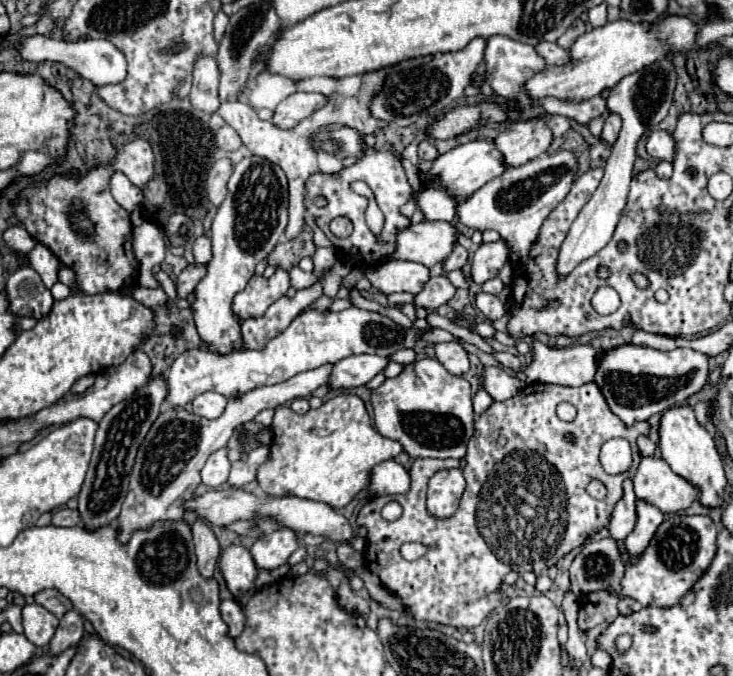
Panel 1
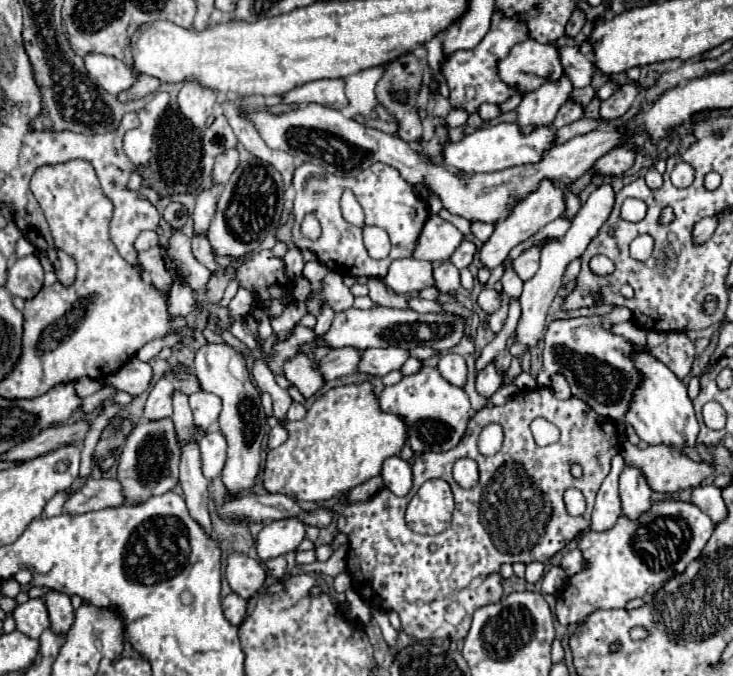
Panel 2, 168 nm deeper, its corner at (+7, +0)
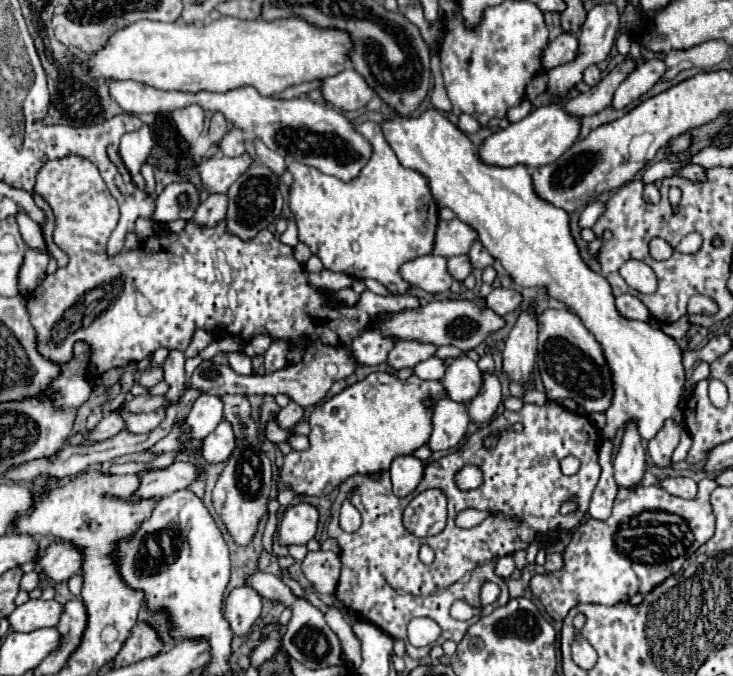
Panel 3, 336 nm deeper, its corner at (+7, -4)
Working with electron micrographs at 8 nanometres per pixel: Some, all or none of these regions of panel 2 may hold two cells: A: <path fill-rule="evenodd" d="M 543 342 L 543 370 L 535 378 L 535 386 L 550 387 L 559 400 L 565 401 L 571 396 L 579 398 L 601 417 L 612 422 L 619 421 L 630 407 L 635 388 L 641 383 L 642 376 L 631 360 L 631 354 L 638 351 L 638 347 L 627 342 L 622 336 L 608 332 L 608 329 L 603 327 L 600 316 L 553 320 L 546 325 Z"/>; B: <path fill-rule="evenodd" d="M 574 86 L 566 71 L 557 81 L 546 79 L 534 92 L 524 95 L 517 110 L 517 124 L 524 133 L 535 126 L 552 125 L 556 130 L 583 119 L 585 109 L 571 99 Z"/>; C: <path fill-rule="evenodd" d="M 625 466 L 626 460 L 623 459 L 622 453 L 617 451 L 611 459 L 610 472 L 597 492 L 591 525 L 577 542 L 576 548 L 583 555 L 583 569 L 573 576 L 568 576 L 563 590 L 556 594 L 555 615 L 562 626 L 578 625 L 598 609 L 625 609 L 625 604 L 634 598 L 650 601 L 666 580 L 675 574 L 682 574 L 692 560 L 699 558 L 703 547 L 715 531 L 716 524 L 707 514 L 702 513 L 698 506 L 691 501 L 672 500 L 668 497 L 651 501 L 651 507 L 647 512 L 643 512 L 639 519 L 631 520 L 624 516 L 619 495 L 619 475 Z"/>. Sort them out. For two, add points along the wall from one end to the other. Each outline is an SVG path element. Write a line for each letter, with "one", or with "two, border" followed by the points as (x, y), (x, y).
A: two, border (550, 386), (551, 378), (558, 373), (568, 383), (571, 395)
B: two, border (570, 99), (556, 112), (552, 125)
C: two, border (621, 512), (614, 523), (607, 529), (600, 531), (589, 529)

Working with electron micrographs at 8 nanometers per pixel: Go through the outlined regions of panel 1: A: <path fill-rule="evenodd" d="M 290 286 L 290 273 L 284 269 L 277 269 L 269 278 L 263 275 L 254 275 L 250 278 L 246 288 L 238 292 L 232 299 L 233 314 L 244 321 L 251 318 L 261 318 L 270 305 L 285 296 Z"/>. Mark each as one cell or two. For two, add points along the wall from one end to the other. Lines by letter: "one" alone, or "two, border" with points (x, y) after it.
A: one

